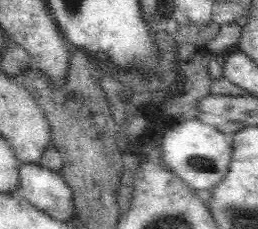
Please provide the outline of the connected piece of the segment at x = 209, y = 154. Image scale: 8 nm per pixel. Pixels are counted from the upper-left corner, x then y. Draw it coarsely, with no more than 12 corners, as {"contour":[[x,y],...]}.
{"contour":[[212,119],[165,130],[163,162],[197,190],[229,174],[232,142]]}

